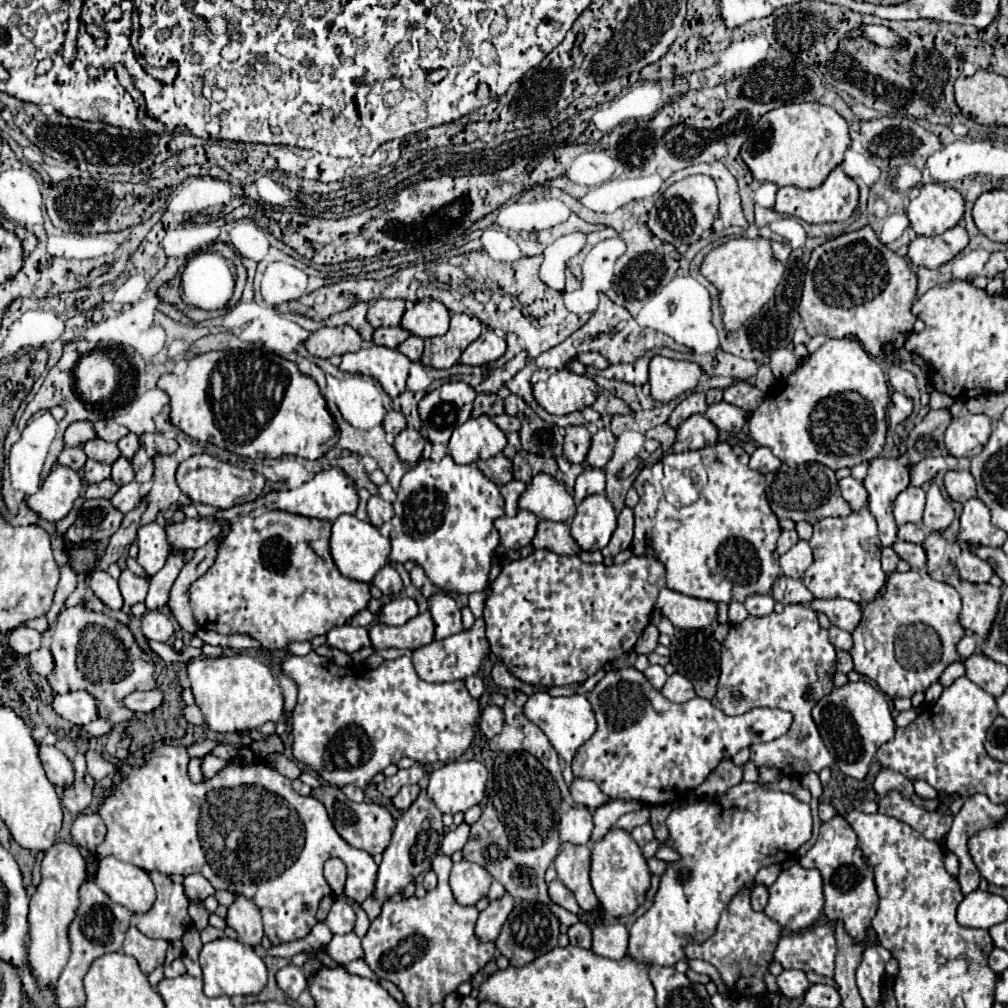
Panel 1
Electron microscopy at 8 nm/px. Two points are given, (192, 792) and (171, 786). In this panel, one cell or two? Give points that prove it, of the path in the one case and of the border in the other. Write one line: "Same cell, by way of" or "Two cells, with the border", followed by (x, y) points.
Same cell, by way of (182, 790)

